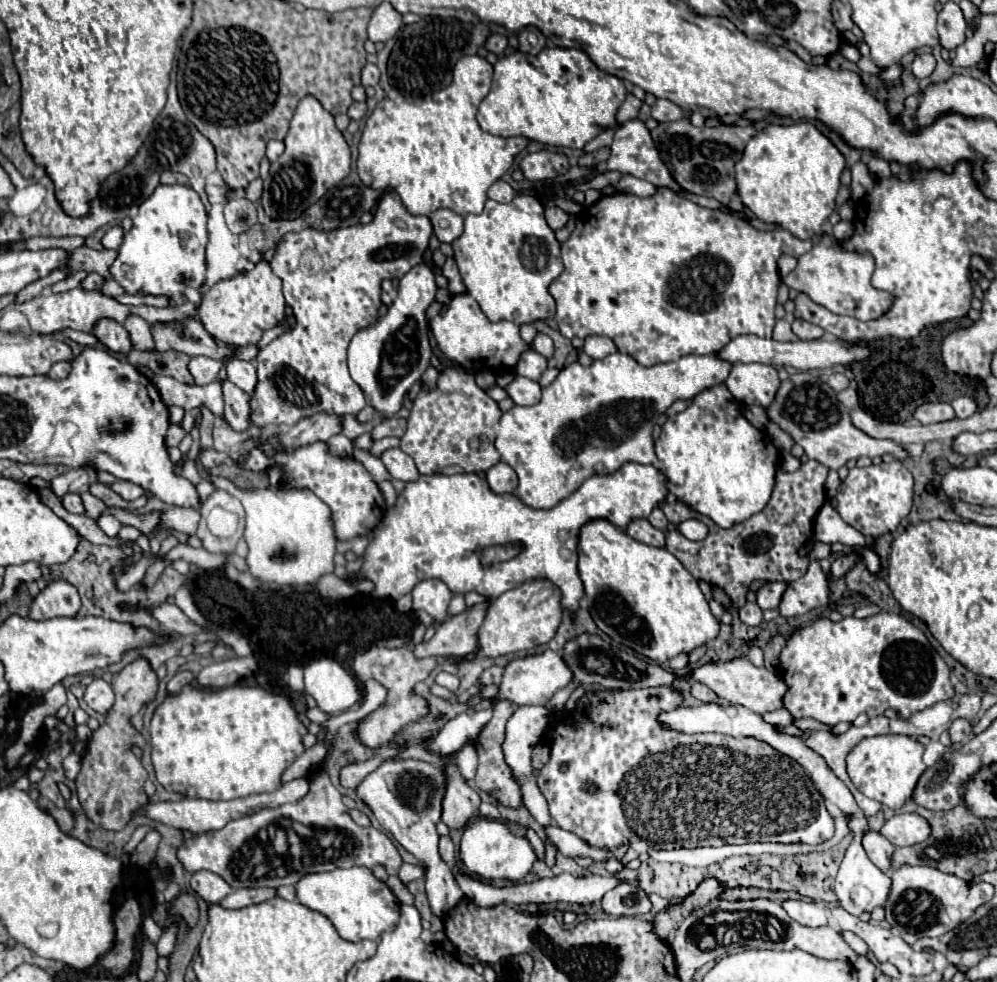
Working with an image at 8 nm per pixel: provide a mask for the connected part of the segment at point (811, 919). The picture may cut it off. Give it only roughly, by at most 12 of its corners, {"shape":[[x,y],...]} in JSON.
{"shape":[[784,901],[786,913],[806,927],[828,923],[828,909],[812,901]]}

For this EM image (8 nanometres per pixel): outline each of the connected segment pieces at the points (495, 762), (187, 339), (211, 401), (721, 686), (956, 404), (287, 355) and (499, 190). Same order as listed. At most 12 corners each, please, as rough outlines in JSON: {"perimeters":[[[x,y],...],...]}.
{"perimeters":[[[498,701],[476,739],[476,787],[502,807],[522,807],[504,761],[512,703]],[[198,321],[152,327],[156,351],[228,359]],[[154,375],[162,401],[184,410],[208,407],[224,419],[220,381],[186,385]],[[746,657],[690,673],[728,703],[754,713],[784,707],[778,673]],[[956,397],[950,405],[956,417],[970,417],[978,409],[972,397]],[[394,191],[372,223],[286,233],[296,327],[256,357],[252,423],[356,415],[346,349],[432,225]],[[496,181],[488,197],[500,203],[512,201],[516,191],[506,181]]]}

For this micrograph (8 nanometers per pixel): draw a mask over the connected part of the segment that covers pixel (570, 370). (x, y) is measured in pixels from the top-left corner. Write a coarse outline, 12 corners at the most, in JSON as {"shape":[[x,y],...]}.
{"shape":[[732,363],[566,365],[498,423],[516,497],[550,509],[590,475],[656,465],[652,427]]}

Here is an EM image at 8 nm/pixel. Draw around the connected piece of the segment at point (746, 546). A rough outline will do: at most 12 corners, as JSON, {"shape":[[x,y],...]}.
{"shape":[[828,467],[778,471],[764,511],[732,529],[684,503],[704,541],[666,531],[666,549],[742,607],[752,581],[800,579],[826,503]]}

